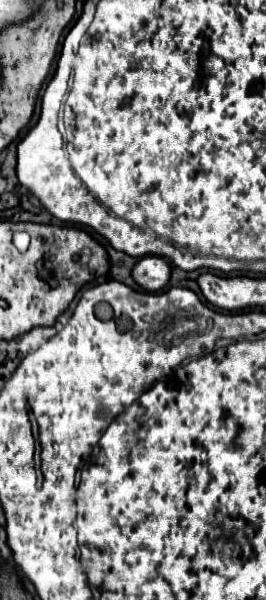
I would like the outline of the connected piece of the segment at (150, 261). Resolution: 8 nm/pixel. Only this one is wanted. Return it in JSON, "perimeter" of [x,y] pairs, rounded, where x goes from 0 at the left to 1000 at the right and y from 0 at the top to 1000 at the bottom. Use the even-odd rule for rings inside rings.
{"perimeter":[[[549,425],[500,445],[496,462],[515,475],[564,487],[598,485],[617,478],[643,457],[643,442],[620,432],[583,425]]]}

